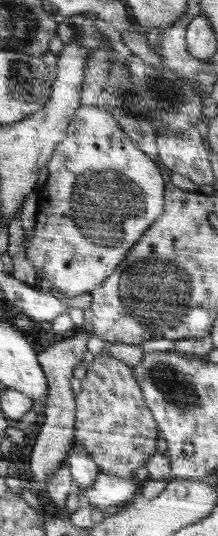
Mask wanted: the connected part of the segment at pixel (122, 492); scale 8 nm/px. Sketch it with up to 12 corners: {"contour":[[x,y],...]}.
{"contour":[[99,472],[77,489],[82,503],[104,509],[136,497],[134,481]]}

